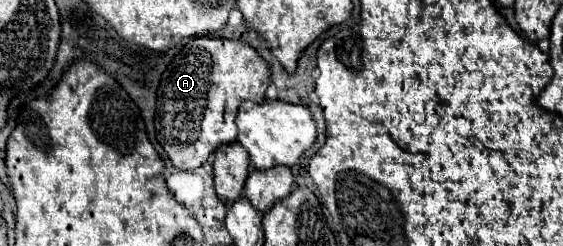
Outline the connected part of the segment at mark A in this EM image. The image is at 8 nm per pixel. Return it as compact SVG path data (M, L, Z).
M213 35L189 39L165 69L157 89L157 139L173 167L197 169L219 145L237 141L237 107L243 99L263 103L269 77L267 61L239 39Z

